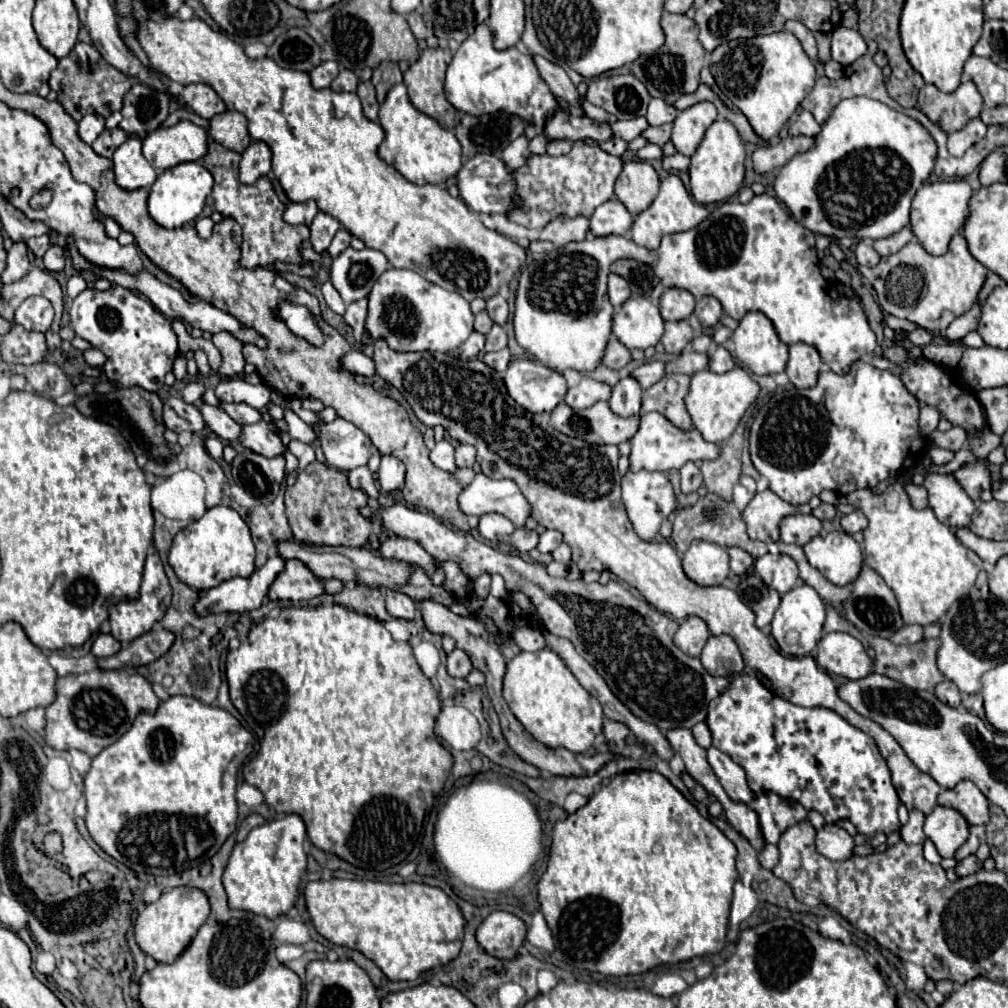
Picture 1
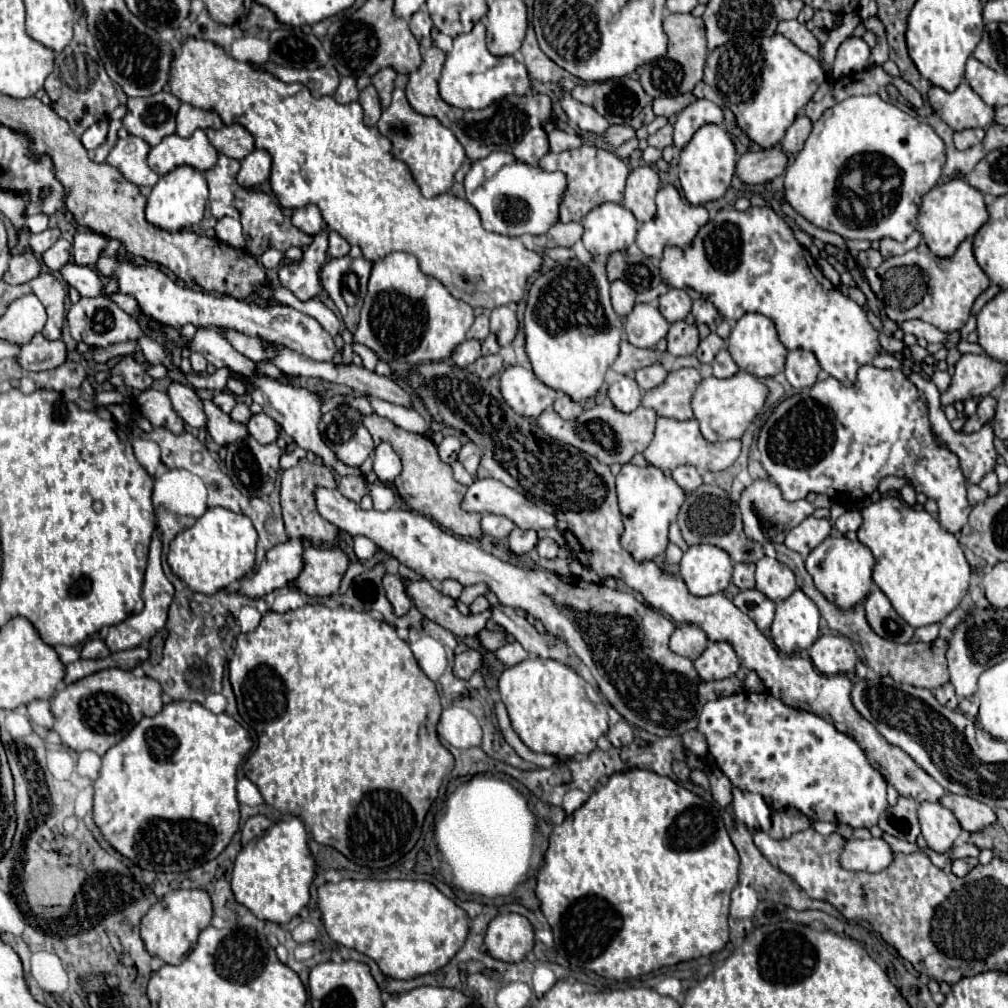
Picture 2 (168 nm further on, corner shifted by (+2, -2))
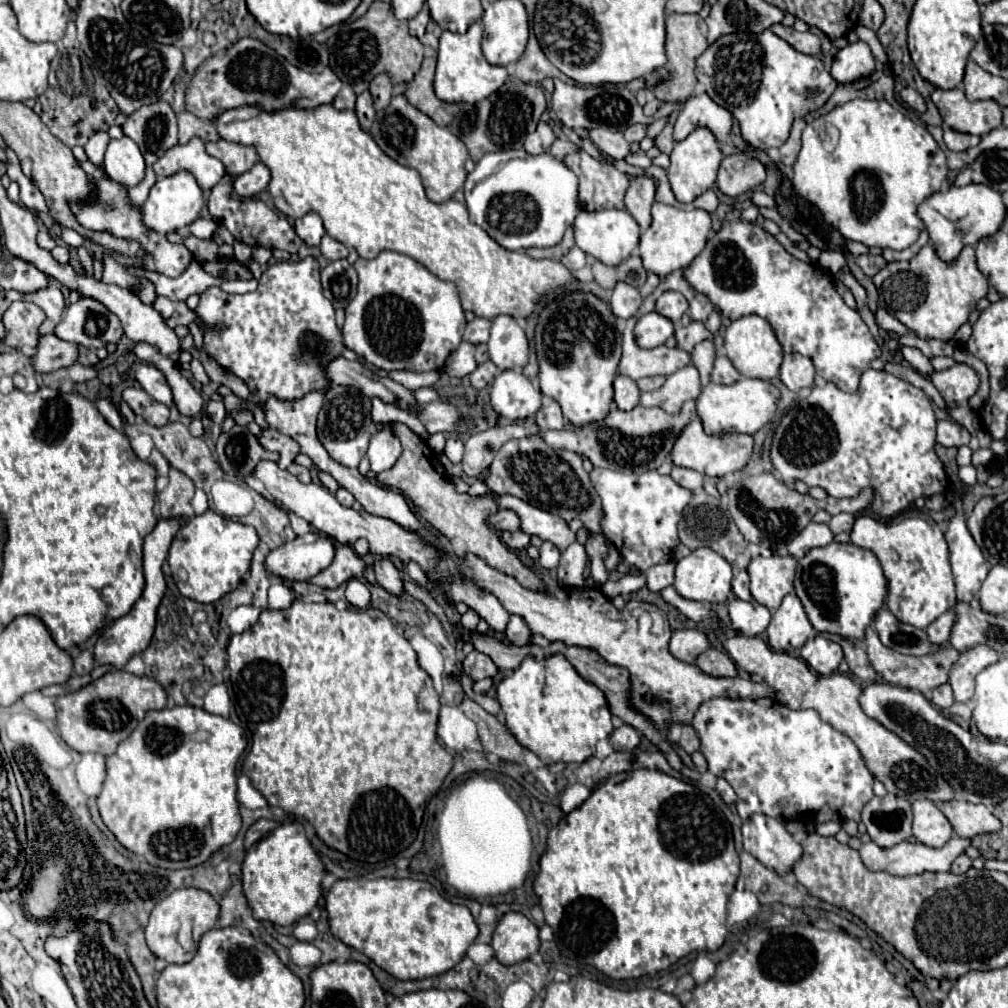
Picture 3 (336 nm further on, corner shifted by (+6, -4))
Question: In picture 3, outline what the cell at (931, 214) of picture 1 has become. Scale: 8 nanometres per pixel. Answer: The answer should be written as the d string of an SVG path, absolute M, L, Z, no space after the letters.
M969 184L963 188L951 186L947 192L937 192L919 206L919 216L929 230L935 252L941 260L953 262L963 246L975 246L985 236L993 236L1005 220L1007 206L1003 204L1001 192L985 184Z

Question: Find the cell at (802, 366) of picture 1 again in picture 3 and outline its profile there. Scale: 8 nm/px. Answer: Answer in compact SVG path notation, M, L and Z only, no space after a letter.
M785 354L781 364L781 382L789 390L799 392L801 388L811 388L813 378L815 378L815 366L807 356Z

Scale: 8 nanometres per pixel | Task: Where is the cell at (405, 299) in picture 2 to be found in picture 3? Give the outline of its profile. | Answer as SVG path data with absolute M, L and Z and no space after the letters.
M385 250L373 260L359 258L353 266L359 274L359 286L357 286L357 296L345 308L345 324L343 324L345 346L355 354L365 356L369 362L373 362L375 366L387 372L441 370L445 358L461 344L461 336L467 324L459 302L457 286L453 282L440 280L417 260L393 250Z

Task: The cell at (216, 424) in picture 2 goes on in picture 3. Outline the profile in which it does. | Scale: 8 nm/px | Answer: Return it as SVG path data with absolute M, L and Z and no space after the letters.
M139 342L135 346L135 356L143 362L149 362L151 366L155 366L157 370L163 372L163 376L167 378L167 384L173 392L173 402L177 406L177 410L183 416L199 416L203 412L203 398L201 394L191 386L191 382L181 374L177 362L173 362L169 356L157 352L157 348L153 348L151 344Z

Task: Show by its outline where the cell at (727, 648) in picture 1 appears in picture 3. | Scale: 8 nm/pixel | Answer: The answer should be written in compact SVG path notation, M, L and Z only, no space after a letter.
M713 646L707 652L703 652L695 664L709 676L737 676L737 666L731 660L731 656Z

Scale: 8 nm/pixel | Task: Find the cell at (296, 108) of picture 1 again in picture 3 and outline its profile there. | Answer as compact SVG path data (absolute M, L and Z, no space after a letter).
M325 104L315 110L285 108L277 114L267 114L259 106L241 106L223 112L215 124L223 140L255 146L261 162L269 168L271 180L267 191L278 212L291 218L317 212L325 224L327 234L333 240L355 248L361 258L375 258L383 250L395 250L399 254L411 256L437 278L457 284L465 312L469 310L475 316L491 320L499 314L527 318L535 312L535 306L543 296L557 292L559 288L577 280L573 272L557 260L533 260L525 252L511 252L499 246L483 228L469 220L465 204L457 200L433 204L427 200L419 172L405 168L383 154L371 134L361 130L355 110L339 112L331 104Z

